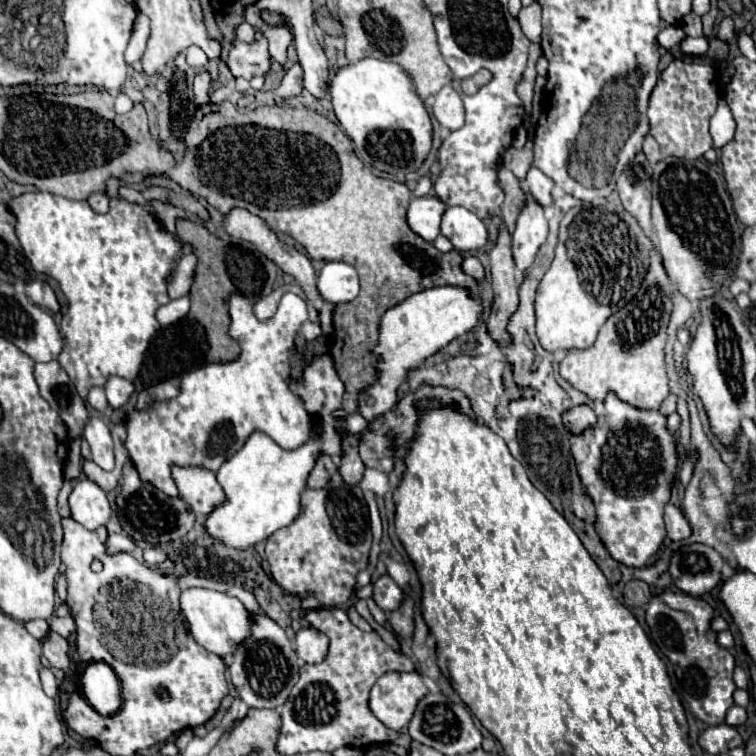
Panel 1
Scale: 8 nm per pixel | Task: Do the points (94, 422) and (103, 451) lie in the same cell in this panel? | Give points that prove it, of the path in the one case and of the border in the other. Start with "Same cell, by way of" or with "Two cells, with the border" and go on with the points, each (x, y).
Same cell, by way of (99, 440)

